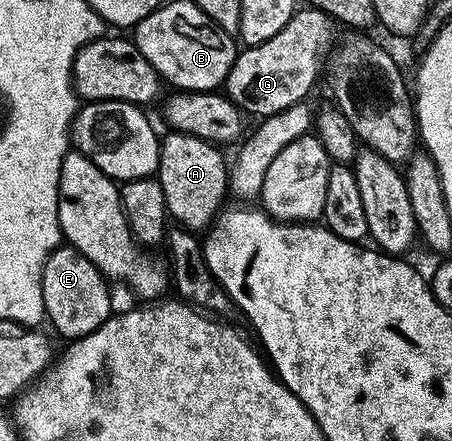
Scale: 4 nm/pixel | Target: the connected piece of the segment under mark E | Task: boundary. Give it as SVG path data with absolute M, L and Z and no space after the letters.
M61 246L53 250L46 258L44 269L42 270L42 302L44 303L44 314L47 323L52 323L52 328L60 336L65 336L65 341L71 342L81 340L83 336L94 334L98 326L107 322L109 316L113 315L112 292L109 281L76 248L71 246Z

